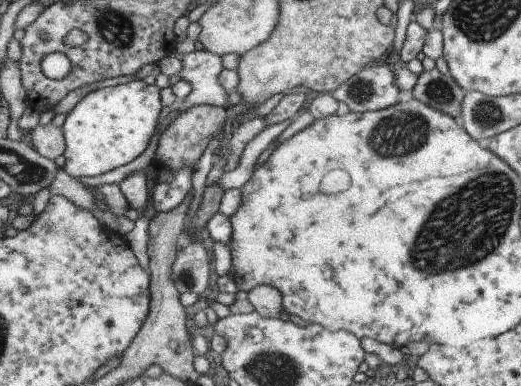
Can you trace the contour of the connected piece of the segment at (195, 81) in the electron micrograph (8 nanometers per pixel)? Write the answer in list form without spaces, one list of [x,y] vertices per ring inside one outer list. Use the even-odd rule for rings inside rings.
[[[197,47],[197,51],[193,51],[191,55],[181,57],[181,71],[179,71],[177,75],[179,75],[183,81],[187,81],[187,83],[191,85],[191,93],[189,93],[183,101],[179,101],[179,105],[177,105],[175,111],[163,115],[163,119],[159,121],[159,127],[157,127],[155,135],[153,135],[151,141],[149,141],[147,151],[145,151],[143,155],[139,155],[133,163],[127,163],[127,165],[123,165],[123,167],[117,167],[117,169],[113,169],[113,171],[109,171],[109,173],[105,173],[105,175],[97,175],[97,177],[79,177],[77,181],[81,181],[81,183],[87,185],[87,187],[93,187],[93,189],[97,189],[97,187],[101,187],[101,185],[121,185],[131,173],[135,173],[135,171],[139,171],[139,169],[145,169],[145,167],[149,167],[149,165],[153,163],[153,159],[155,159],[155,151],[157,151],[157,145],[159,145],[161,135],[169,129],[169,125],[171,125],[179,115],[191,111],[191,109],[197,107],[197,105],[215,105],[215,107],[223,107],[223,109],[229,111],[229,109],[233,107],[233,105],[227,103],[231,91],[227,91],[227,89],[221,87],[221,83],[219,83],[219,73],[221,73],[221,71],[223,71],[223,59],[221,59],[217,53],[205,51],[203,47]]]

